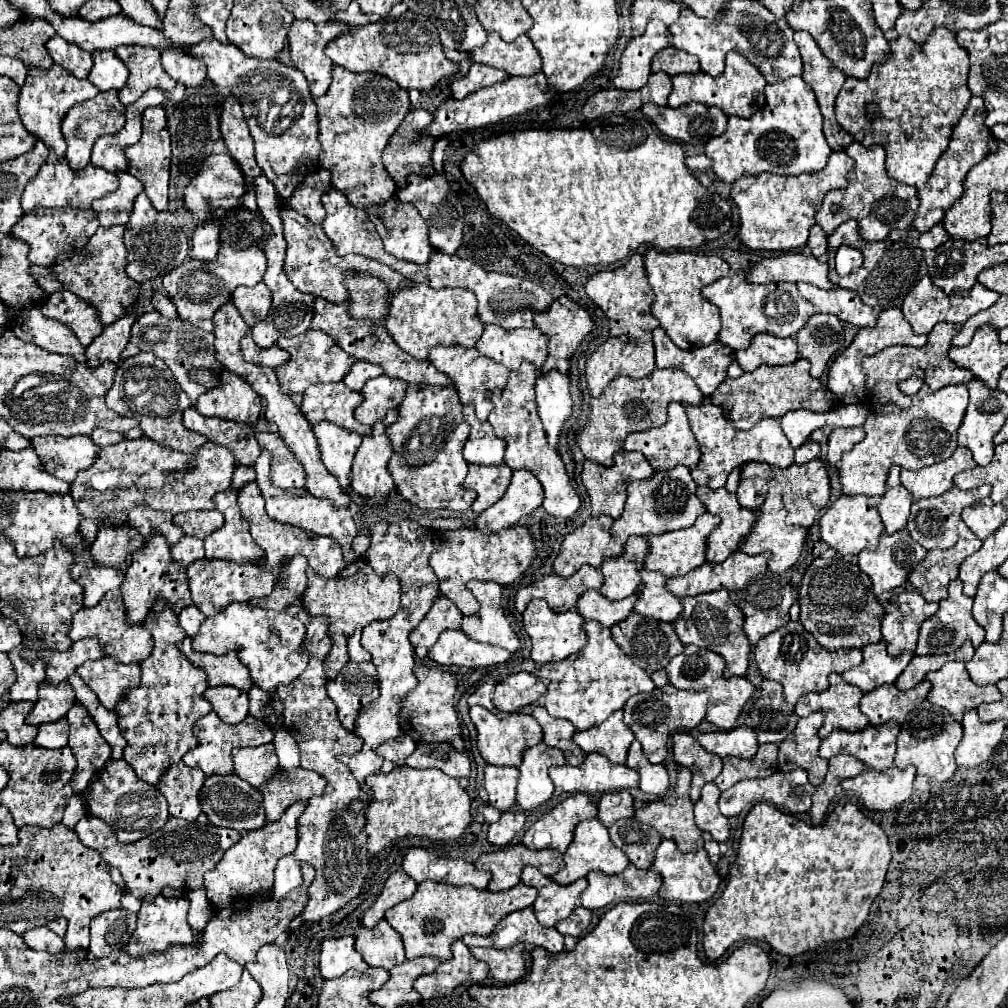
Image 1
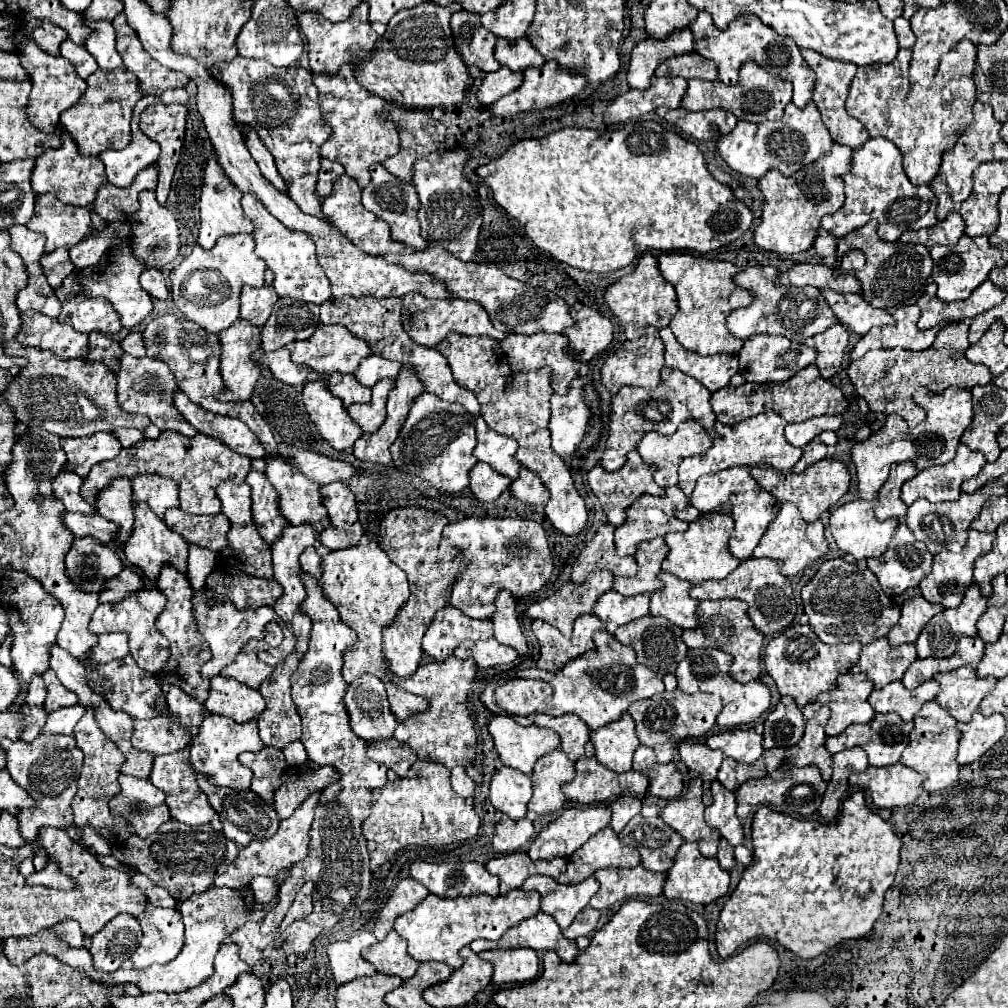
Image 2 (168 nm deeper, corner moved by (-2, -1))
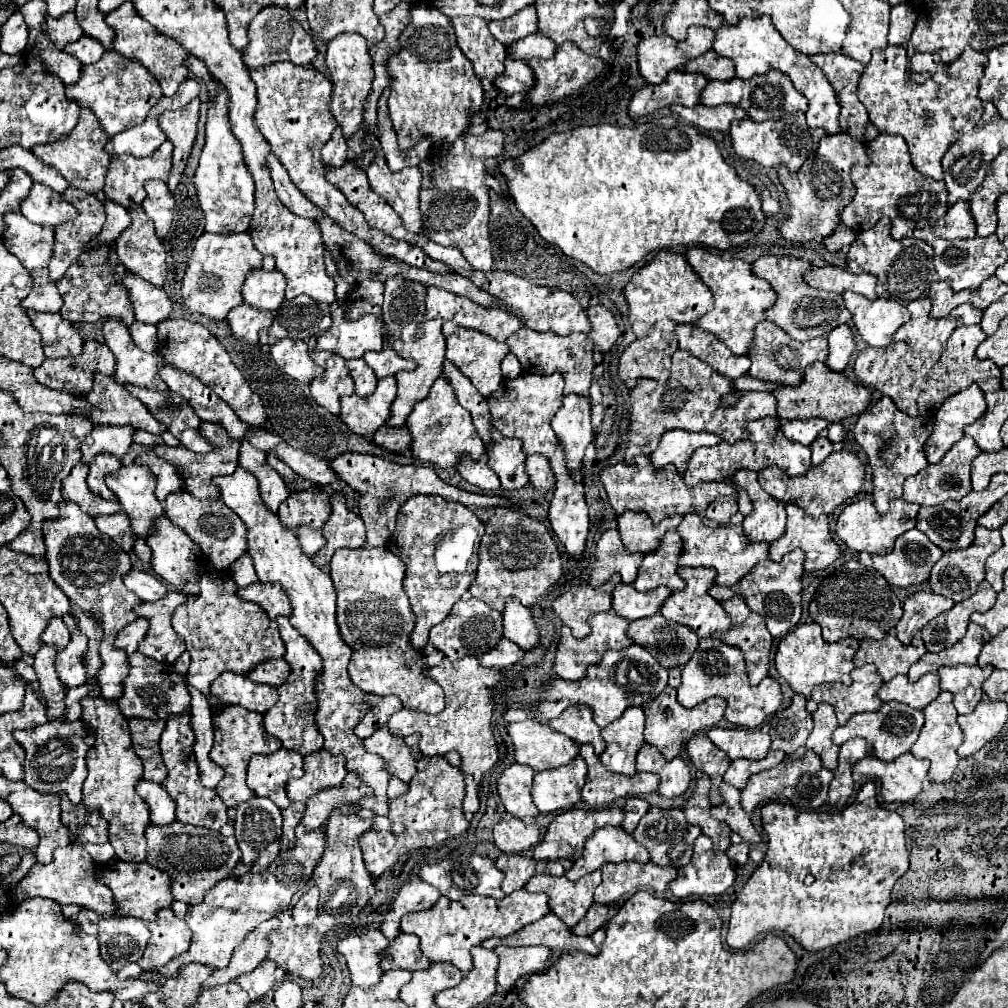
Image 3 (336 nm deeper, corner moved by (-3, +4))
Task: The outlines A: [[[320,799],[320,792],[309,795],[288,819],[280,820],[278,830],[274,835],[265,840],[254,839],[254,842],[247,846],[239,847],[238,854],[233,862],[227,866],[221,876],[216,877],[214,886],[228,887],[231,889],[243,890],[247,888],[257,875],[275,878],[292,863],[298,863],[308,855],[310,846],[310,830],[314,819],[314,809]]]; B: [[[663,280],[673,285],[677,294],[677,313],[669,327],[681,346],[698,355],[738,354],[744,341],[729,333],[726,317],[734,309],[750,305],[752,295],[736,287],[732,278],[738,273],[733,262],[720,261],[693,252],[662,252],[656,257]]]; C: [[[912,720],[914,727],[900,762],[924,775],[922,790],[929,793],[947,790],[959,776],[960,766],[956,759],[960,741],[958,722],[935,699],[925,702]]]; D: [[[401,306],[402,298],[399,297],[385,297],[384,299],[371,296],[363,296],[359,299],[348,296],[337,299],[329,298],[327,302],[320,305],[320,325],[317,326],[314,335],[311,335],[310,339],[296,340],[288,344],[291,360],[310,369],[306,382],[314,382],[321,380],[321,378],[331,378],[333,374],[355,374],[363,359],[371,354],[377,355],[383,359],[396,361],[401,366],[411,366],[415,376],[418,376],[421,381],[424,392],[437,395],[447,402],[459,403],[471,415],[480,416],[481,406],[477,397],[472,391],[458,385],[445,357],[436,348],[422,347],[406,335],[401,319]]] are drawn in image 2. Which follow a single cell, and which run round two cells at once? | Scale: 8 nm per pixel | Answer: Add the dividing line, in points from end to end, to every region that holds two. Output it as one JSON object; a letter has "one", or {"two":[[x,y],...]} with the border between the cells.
{"A":"one","B":"one","C":"one","D":{"two":[[320,324],[340,324],[356,336],[359,336],[372,353]]}}

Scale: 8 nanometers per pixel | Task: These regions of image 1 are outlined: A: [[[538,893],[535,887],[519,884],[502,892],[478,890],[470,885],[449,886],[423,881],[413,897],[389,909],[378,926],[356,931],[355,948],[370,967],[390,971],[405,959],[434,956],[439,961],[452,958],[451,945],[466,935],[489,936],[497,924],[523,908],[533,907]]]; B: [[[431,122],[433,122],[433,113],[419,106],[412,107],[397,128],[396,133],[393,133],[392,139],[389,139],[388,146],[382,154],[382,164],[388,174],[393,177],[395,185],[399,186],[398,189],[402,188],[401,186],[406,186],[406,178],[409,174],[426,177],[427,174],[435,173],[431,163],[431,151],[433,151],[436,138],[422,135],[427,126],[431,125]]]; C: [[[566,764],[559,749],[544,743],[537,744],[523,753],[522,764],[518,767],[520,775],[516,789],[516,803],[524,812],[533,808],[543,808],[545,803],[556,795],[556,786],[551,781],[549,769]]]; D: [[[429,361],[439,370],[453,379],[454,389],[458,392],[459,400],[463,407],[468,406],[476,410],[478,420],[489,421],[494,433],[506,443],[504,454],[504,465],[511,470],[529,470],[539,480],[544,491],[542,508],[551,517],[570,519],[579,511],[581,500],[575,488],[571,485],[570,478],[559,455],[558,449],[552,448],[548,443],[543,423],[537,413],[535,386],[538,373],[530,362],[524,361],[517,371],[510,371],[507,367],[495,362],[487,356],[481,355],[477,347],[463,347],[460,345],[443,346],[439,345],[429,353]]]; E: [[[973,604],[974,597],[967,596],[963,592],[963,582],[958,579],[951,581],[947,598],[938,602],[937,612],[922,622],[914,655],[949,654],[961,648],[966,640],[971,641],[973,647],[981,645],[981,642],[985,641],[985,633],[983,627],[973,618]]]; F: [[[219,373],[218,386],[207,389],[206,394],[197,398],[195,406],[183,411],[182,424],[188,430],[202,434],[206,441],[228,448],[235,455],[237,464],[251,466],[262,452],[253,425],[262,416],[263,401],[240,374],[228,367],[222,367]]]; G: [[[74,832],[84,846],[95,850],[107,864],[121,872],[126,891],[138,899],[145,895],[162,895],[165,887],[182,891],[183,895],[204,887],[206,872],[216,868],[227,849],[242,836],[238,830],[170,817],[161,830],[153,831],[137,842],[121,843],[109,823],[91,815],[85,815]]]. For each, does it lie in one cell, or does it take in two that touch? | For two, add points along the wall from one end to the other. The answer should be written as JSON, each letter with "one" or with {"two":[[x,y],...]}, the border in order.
{"A":{"two":[[383,919],[400,936],[406,958]]},"B":"one","C":"one","D":{"two":[[510,371],[502,392],[491,399],[493,407],[488,413],[487,420]]},"E":"one","F":{"two":[[195,406],[195,409],[201,414],[228,418],[252,425]]},"G":"one"}

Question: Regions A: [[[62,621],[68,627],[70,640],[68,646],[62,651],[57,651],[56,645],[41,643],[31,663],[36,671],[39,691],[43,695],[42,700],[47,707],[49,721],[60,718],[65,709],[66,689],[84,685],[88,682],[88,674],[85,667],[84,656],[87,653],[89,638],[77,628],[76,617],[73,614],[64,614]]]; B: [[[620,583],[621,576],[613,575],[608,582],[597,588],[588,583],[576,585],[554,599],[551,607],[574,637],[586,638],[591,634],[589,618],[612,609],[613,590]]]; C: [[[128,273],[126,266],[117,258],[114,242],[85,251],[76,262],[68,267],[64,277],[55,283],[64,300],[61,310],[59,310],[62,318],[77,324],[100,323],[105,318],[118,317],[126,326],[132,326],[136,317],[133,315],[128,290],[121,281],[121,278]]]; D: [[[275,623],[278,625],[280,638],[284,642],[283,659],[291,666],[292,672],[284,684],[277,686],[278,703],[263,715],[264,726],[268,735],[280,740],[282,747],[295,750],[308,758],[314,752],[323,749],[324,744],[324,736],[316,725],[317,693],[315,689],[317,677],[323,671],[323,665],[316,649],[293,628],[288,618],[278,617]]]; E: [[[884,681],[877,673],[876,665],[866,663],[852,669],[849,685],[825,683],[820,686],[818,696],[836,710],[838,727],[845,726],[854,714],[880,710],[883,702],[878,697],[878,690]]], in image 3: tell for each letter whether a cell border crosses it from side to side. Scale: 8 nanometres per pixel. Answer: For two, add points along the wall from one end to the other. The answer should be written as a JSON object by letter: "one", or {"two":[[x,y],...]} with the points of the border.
{"A":{"two":[[57,651],[54,660],[55,672],[67,687]]},"B":"one","C":"one","D":"one","E":"one"}

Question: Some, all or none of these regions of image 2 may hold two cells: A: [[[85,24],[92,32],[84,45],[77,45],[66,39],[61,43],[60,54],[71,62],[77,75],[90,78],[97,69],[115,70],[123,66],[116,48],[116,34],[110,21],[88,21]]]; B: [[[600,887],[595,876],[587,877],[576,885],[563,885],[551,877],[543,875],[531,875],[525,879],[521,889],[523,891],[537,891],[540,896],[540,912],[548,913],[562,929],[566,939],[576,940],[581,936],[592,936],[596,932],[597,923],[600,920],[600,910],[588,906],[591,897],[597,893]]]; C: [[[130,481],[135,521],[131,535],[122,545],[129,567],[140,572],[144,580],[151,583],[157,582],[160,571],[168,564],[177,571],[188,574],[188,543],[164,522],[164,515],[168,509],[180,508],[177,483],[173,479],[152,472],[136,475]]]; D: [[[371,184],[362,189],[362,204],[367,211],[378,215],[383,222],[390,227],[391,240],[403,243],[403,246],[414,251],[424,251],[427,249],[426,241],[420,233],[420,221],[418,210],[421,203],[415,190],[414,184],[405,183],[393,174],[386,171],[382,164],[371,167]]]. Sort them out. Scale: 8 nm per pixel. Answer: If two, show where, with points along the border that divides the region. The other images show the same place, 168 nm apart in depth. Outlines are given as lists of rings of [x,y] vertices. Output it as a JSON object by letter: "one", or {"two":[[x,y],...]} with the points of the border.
{"A":{"two":[[84,45],[84,48],[95,59],[98,67]]},"B":{"two":[[587,906],[573,918],[562,930]]},"C":{"two":[[134,504],[144,502],[163,520]]},"D":"one"}

